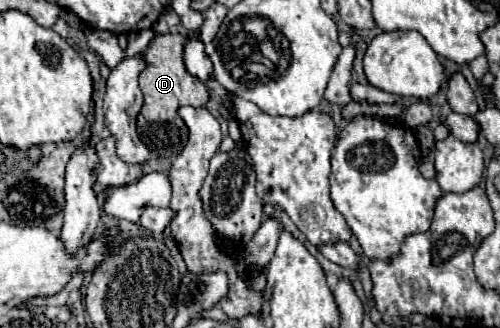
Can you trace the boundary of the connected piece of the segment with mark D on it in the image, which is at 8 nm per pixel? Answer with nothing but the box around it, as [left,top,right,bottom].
[137,32,209,158]

